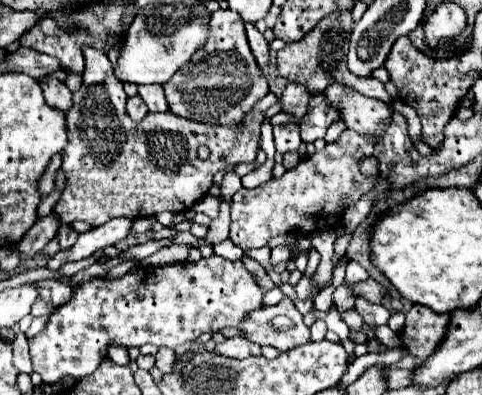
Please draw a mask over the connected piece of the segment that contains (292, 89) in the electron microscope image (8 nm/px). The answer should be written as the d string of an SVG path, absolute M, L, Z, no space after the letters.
M289 83L285 87L281 95L281 107L285 113L301 119L307 113L307 103L309 103L309 95L307 91L303 91L303 87L299 87L299 83Z

